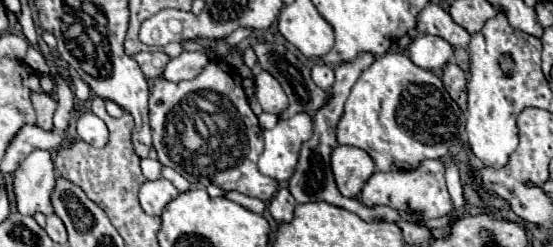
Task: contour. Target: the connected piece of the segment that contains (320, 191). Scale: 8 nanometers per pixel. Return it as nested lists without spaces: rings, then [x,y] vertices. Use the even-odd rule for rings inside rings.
[[[362,53],[362,55],[360,55],[358,59],[354,59],[352,63],[342,63],[342,65],[336,67],[336,81],[334,81],[334,87],[332,87],[332,91],[330,91],[330,99],[326,99],[326,103],[316,111],[316,117],[314,117],[314,135],[312,135],[312,139],[308,139],[306,143],[302,143],[300,161],[298,161],[298,167],[296,167],[294,175],[292,175],[292,179],[288,181],[288,189],[290,189],[290,193],[294,195],[294,199],[296,199],[298,203],[326,201],[326,203],[332,203],[332,205],[336,205],[336,207],[342,207],[342,209],[348,209],[348,211],[360,215],[360,217],[362,217],[364,221],[368,221],[368,223],[370,223],[370,221],[380,221],[380,219],[400,223],[400,221],[404,221],[404,217],[402,217],[396,209],[392,209],[392,207],[388,207],[388,205],[366,207],[366,205],[362,205],[362,203],[356,201],[356,199],[344,197],[344,195],[338,191],[338,187],[336,187],[336,183],[334,183],[334,177],[332,177],[332,169],[330,169],[330,153],[332,153],[332,149],[338,145],[338,141],[336,141],[336,125],[338,125],[338,121],[340,121],[340,117],[342,117],[344,101],[346,101],[346,97],[348,97],[348,93],[350,93],[350,89],[352,89],[352,85],[356,83],[356,79],[360,77],[360,73],[362,73],[366,67],[370,67],[372,61],[374,61],[374,55]]]

